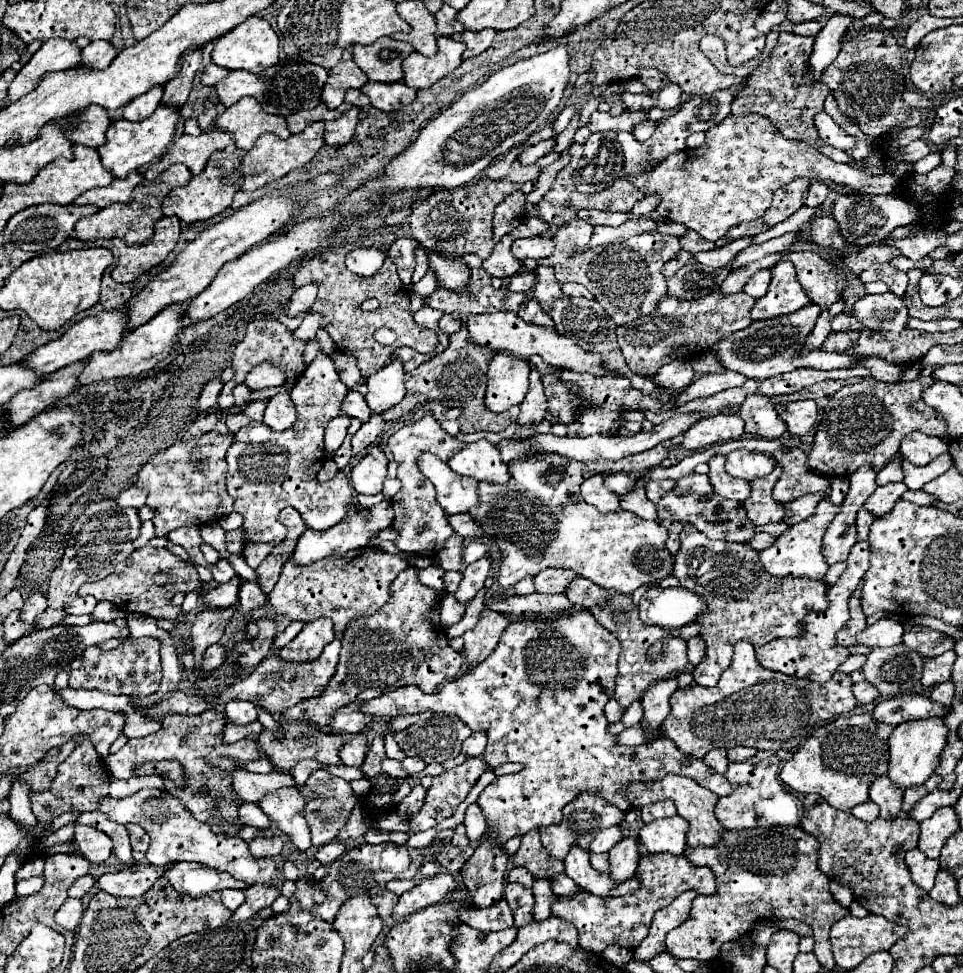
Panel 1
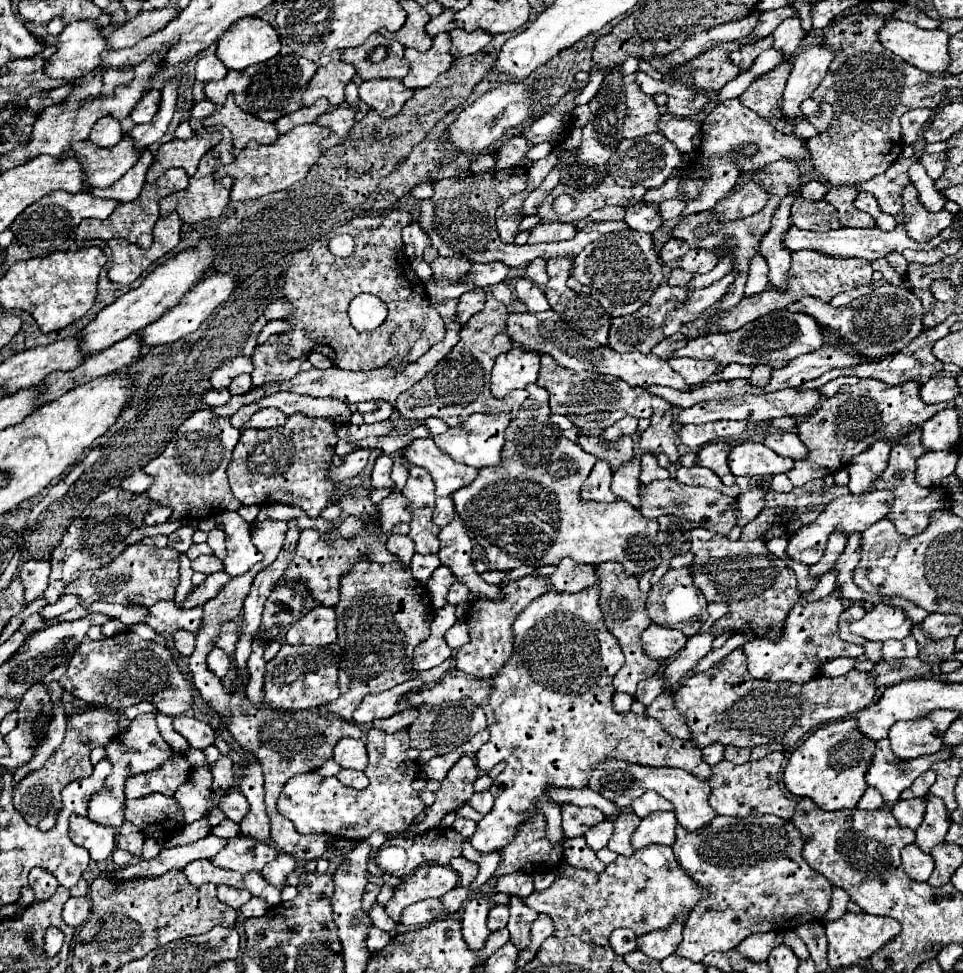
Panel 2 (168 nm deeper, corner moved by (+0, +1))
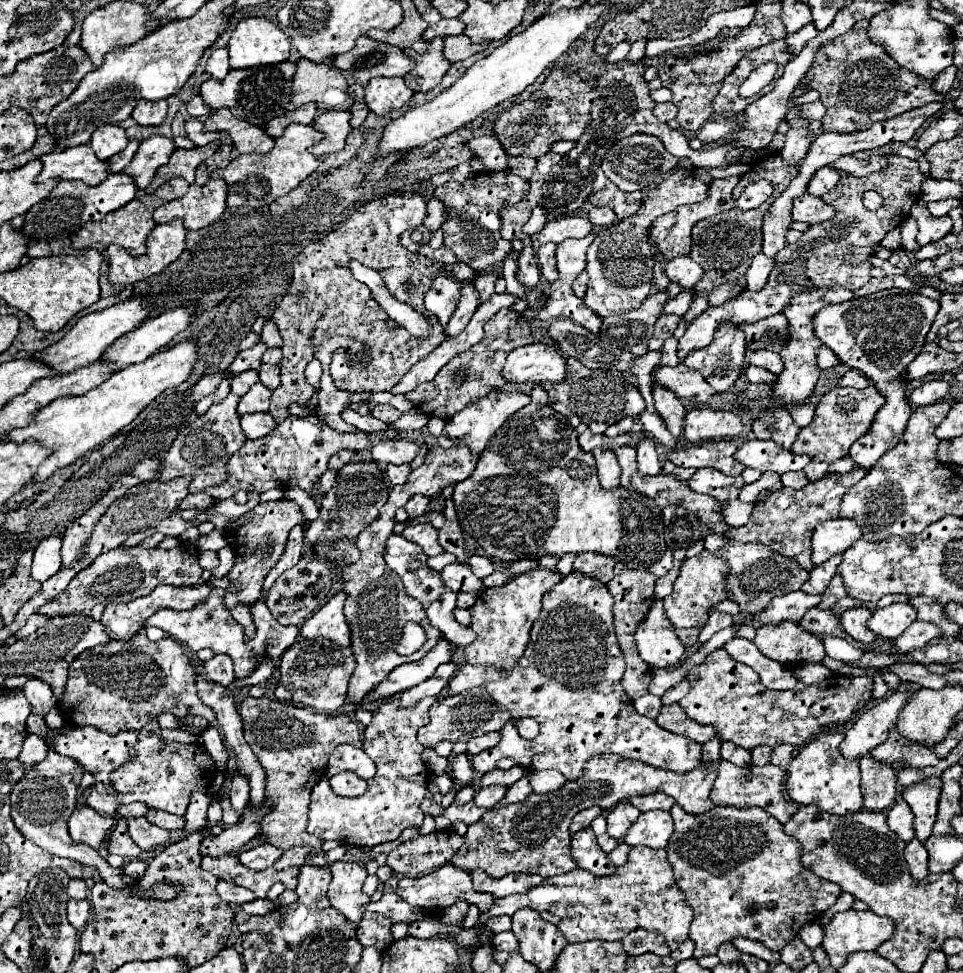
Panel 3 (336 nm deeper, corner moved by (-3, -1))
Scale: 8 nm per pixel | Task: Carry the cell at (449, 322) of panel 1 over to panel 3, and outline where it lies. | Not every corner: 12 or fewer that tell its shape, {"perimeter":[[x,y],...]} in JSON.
{"perimeter":[[493,272],[479,274],[475,290],[479,302],[487,302],[495,292],[497,276]]}

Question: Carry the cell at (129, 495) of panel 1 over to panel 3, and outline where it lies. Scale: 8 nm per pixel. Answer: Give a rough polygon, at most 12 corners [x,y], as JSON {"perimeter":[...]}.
{"perimeter":[[155,458],[141,460],[133,472],[141,482],[159,476],[159,462]]}

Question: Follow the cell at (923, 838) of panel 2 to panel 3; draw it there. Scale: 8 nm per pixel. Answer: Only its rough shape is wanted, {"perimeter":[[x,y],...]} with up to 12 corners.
{"perimeter":[[941,778],[913,784],[903,800],[915,814],[915,836],[931,836]]}

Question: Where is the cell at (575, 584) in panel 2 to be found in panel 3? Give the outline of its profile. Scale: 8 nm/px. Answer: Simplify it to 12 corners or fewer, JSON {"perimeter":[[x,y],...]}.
{"perimeter":[[577,554],[573,572],[607,584],[615,560],[603,554]]}

